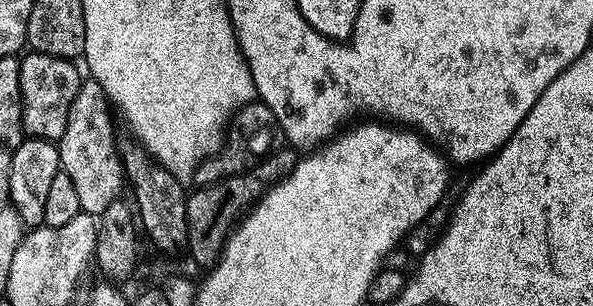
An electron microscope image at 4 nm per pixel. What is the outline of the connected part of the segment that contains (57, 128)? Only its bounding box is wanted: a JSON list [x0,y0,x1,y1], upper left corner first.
[19,51,81,141]

